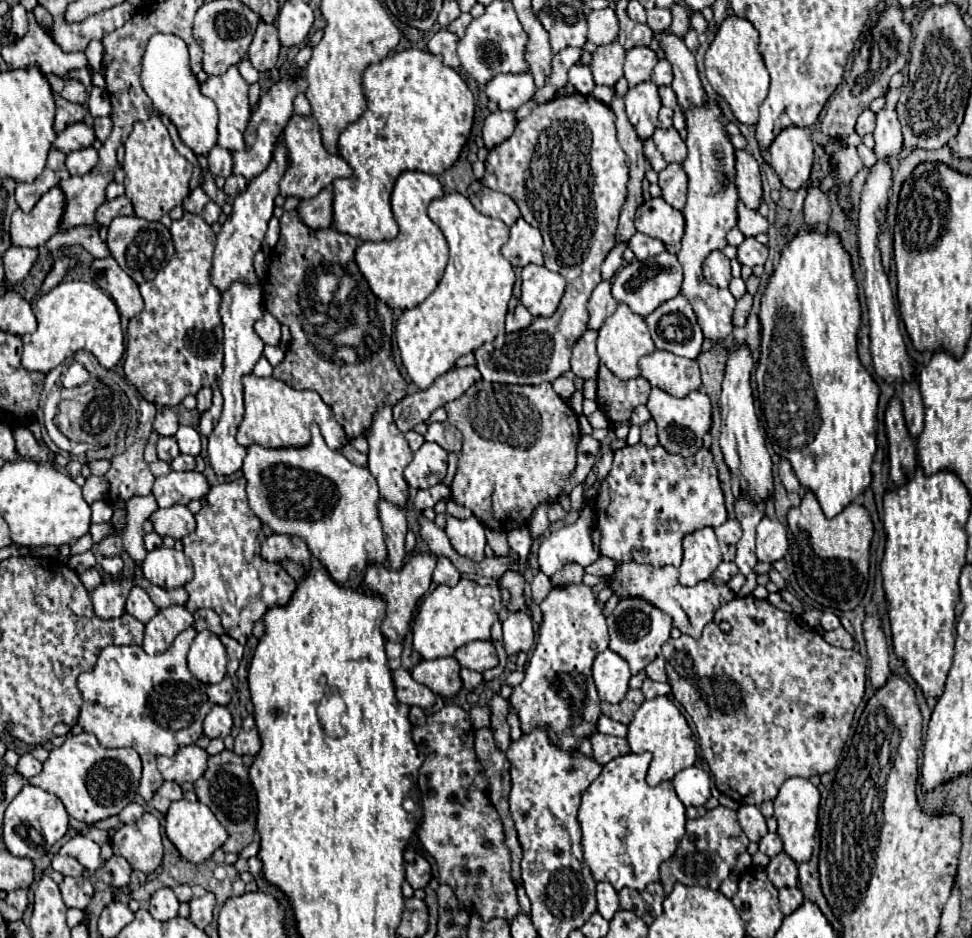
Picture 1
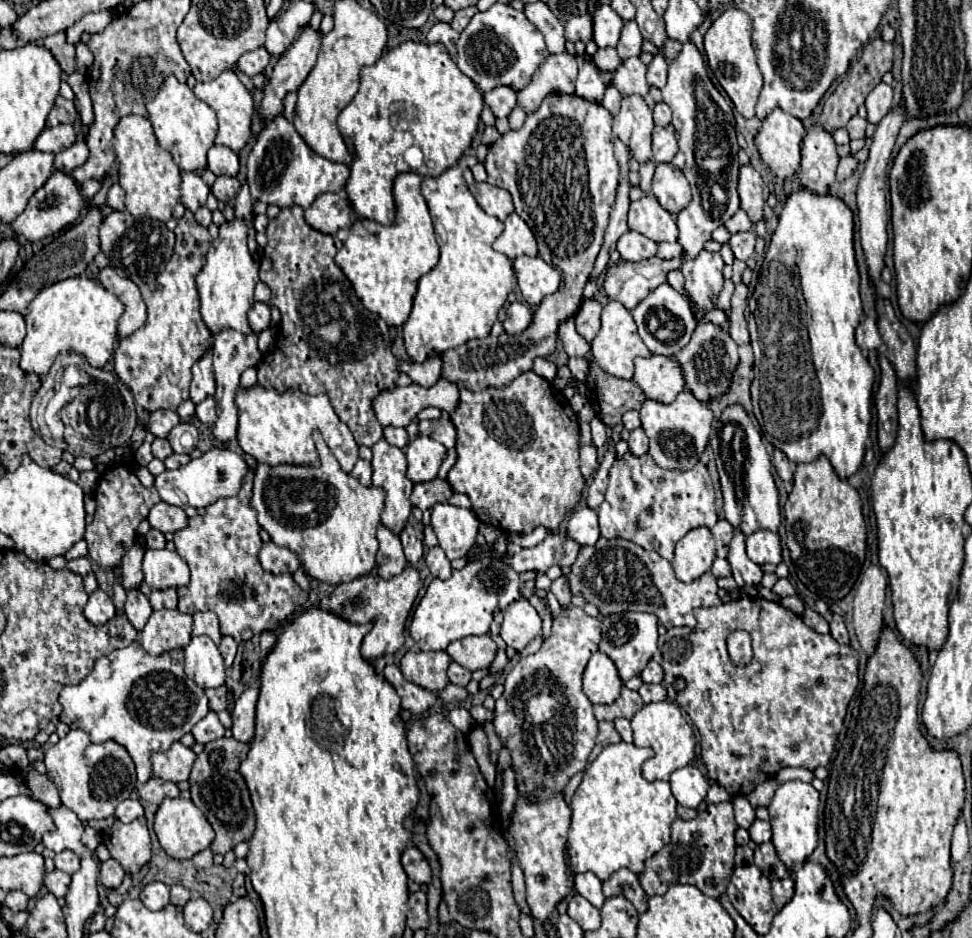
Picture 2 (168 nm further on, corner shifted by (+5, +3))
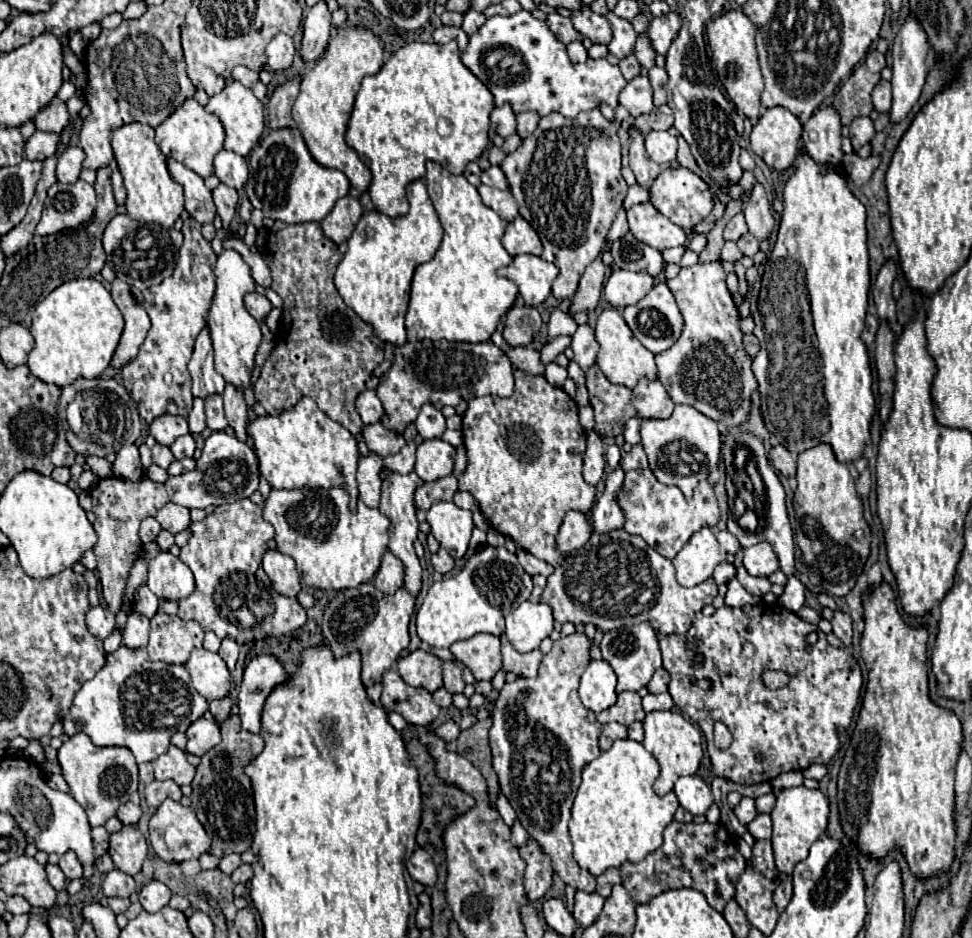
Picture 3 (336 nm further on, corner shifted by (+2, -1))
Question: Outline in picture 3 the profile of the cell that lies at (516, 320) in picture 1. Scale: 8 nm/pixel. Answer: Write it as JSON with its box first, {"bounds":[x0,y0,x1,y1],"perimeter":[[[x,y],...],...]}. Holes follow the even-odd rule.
{"bounds":[504,306,542,348],"perimeter":[[[512,306],[506,322],[504,322],[504,340],[516,348],[516,346],[528,346],[534,340],[534,334],[540,330],[542,318],[536,308],[532,306]]]}

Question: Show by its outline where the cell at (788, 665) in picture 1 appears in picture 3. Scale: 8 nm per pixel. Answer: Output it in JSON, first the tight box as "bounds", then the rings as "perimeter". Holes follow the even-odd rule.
{"bounds":[660,602,862,786],"perimeter":[[[760,602],[748,608],[722,606],[712,616],[704,616],[698,612],[692,628],[686,634],[664,636],[660,640],[660,650],[664,668],[670,674],[668,692],[674,704],[684,714],[688,714],[690,720],[696,722],[704,732],[712,772],[718,778],[726,778],[742,786],[752,786],[760,782],[770,782],[782,772],[806,770],[812,764],[828,764],[848,736],[852,714],[860,700],[862,688],[862,672],[858,662],[844,648],[828,644],[826,634],[816,624],[804,622],[780,604]],[[808,632],[818,634],[818,642],[812,650],[806,650],[804,638]],[[696,656],[702,656],[702,660],[694,662]],[[764,670],[784,670],[790,676],[790,682],[784,688],[768,690],[760,682],[760,674]],[[690,678],[710,680],[712,686],[708,690],[698,690],[698,686],[690,684]],[[716,720],[724,722],[732,732],[734,740],[732,746],[726,750],[714,746],[712,730]]]}

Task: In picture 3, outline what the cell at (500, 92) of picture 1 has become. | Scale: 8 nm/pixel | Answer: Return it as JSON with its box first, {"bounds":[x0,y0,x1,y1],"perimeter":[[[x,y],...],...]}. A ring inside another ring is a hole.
{"bounds":[490,102,516,138],"perimeter":[[[506,102],[504,106],[496,106],[490,114],[490,124],[496,128],[496,132],[506,138],[516,132],[516,114],[512,106]]]}

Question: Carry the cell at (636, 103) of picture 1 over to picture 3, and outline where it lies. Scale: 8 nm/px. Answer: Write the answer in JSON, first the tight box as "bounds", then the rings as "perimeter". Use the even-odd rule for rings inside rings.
{"bounds":[630,126,662,188],"perimeter":[[[630,126],[630,168],[642,188],[650,188],[656,176],[662,172],[660,166],[648,156],[646,146],[644,146],[644,134],[636,128]]]}

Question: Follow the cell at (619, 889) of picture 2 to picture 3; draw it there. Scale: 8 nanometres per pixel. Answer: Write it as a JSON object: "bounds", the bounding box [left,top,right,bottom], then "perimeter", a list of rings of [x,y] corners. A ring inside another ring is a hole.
{"bounds":[596,868,622,898],"perimeter":[[[608,868],[602,876],[598,876],[596,878],[596,892],[600,894],[600,896],[604,896],[604,898],[608,898],[610,896],[610,890],[612,890],[612,886],[614,884],[620,884],[622,882],[622,876],[620,876],[620,872],[616,870],[616,868]]]}

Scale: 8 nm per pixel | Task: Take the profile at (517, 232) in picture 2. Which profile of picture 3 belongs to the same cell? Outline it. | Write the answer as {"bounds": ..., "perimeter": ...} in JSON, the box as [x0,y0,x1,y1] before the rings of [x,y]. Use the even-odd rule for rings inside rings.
{"bounds":[502,216,542,256],"perimeter":[[[518,216],[516,220],[508,224],[506,234],[502,236],[502,246],[506,248],[510,256],[518,256],[518,254],[540,256],[542,254],[542,244],[536,230],[522,216]]]}

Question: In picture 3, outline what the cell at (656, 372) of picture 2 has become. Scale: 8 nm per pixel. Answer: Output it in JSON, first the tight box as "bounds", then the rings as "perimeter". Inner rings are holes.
{"bounds":[632,378,674,418],"perimeter":[[[642,378],[632,392],[632,404],[640,412],[640,418],[668,418],[674,410],[674,402],[658,378]]]}

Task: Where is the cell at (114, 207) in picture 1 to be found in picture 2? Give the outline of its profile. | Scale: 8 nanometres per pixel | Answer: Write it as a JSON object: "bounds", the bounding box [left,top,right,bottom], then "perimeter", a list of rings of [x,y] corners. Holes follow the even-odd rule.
{"bounds":[107,182,125,210],"perimeter":[[[115,182],[115,184],[113,184],[111,188],[109,188],[109,196],[107,196],[107,206],[111,206],[113,210],[125,210],[123,198],[125,198],[125,192],[123,192],[123,188],[119,186],[119,182]]]}

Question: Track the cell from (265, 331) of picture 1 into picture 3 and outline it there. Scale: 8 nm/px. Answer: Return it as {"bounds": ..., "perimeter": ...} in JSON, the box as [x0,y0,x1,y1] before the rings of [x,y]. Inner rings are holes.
{"bounds":[244,292,272,322],"perimeter":[[[252,292],[250,296],[246,296],[244,304],[246,304],[246,310],[252,314],[252,318],[254,318],[254,320],[258,320],[258,322],[266,320],[266,318],[268,318],[268,314],[270,314],[270,310],[272,310],[270,300],[268,300],[266,296],[258,294],[258,292]]]}

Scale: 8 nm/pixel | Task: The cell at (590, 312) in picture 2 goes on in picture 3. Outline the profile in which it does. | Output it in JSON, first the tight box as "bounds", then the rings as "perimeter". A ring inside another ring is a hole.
{"bounds":[570,324,598,370],"perimeter":[[[590,324],[578,326],[576,334],[572,336],[570,348],[574,350],[574,360],[578,362],[578,366],[582,370],[588,370],[596,362],[596,354],[598,354],[598,342],[594,336],[594,328]]]}

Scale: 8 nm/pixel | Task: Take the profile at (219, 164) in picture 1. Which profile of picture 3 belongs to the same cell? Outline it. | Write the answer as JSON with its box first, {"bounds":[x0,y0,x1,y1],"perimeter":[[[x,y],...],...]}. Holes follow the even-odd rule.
{"bounds":[214,150,248,188],"perimeter":[[[220,150],[214,158],[214,170],[220,182],[232,188],[242,188],[248,180],[248,166],[246,160],[230,150]]]}

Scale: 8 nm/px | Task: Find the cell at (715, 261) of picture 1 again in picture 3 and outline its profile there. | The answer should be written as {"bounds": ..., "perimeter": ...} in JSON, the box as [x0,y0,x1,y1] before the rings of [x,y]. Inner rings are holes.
{"bounds":[656,262,758,426],"perimeter":[[[698,262],[688,268],[680,268],[678,276],[668,280],[668,288],[672,290],[680,312],[684,316],[684,332],[682,340],[674,344],[674,348],[668,348],[666,352],[656,356],[658,366],[658,378],[666,384],[670,398],[676,404],[690,404],[704,416],[722,422],[726,426],[740,426],[748,418],[750,408],[750,394],[756,390],[758,382],[752,374],[752,358],[744,352],[742,346],[742,332],[738,328],[740,316],[736,310],[736,304],[732,300],[732,294],[726,288],[726,272],[722,268],[722,262]]]}

